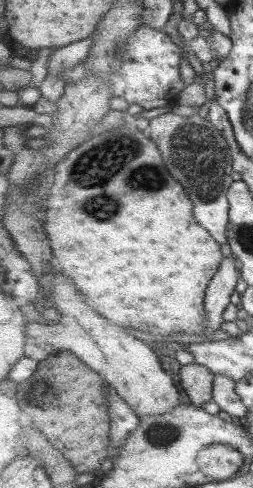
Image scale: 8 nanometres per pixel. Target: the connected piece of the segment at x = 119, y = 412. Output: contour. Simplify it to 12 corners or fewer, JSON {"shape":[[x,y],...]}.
{"shape":[[112,386],[110,439],[119,448],[141,419]]}

